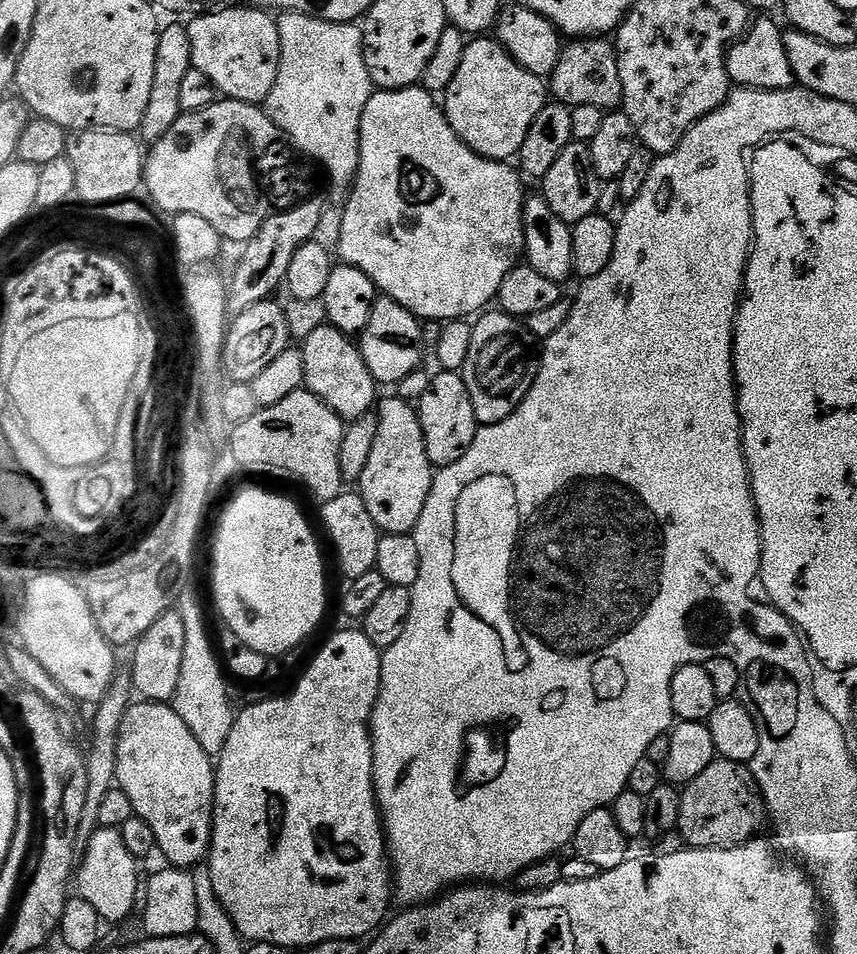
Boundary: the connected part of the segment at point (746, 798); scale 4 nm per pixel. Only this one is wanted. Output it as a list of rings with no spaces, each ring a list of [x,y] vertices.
[[[719,758],[712,761],[694,782],[690,782],[680,792],[680,822],[679,832],[684,839],[685,845],[689,848],[733,848],[739,844],[753,839],[760,828],[760,823],[766,820],[766,809],[764,801],[760,795],[760,787],[752,777],[751,767],[721,760]]]

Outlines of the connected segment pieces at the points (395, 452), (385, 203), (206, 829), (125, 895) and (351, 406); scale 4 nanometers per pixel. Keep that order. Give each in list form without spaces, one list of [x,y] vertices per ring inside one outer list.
[[[381,399],[375,409],[378,434],[374,434],[374,446],[358,481],[358,491],[381,533],[412,534],[418,518],[422,518],[422,506],[430,498],[434,469],[426,454],[419,411],[409,401],[391,399]]]
[[[413,86],[397,92],[373,91],[370,102],[366,102],[366,110],[362,110],[358,174],[347,193],[347,196],[349,195],[348,205],[345,206],[344,217],[340,220],[339,259],[345,264],[362,270],[362,274],[366,274],[366,278],[373,280],[383,295],[413,312],[421,321],[447,322],[475,317],[491,305],[488,304],[491,300],[493,303],[499,297],[502,282],[506,282],[506,274],[510,274],[510,270],[514,270],[524,256],[522,218],[524,217],[526,191],[524,192],[523,182],[525,183],[521,173],[511,163],[487,160],[485,156],[479,156],[473,148],[461,142],[458,134],[445,118],[444,109],[438,103],[437,97],[426,91],[424,87]]]
[[[137,701],[131,703],[125,712],[117,732],[118,753],[115,763],[115,776],[117,787],[123,790],[130,804],[134,806],[135,815],[142,818],[144,822],[149,823],[150,828],[154,832],[157,849],[160,854],[164,854],[166,862],[173,867],[179,869],[191,869],[192,865],[200,863],[207,857],[207,851],[211,847],[212,840],[212,818],[213,806],[215,804],[216,795],[216,777],[215,765],[213,759],[206,754],[202,746],[199,745],[197,738],[191,733],[190,728],[186,726],[186,722],[182,721],[171,705],[154,703],[152,701]]]
[[[119,828],[96,829],[95,834],[90,838],[86,850],[79,857],[78,871],[74,876],[74,884],[78,887],[78,895],[90,902],[94,910],[98,910],[101,921],[116,924],[119,920],[124,920],[132,911],[137,911],[136,895],[142,892],[142,878],[140,882],[140,872],[138,862],[126,850],[126,842],[122,842],[122,834]]]
[[[325,322],[302,342],[304,388],[312,391],[316,400],[326,402],[326,406],[330,406],[330,410],[334,410],[334,414],[338,414],[345,422],[369,415],[378,400],[377,382],[370,374],[370,370],[366,370],[366,362],[359,347],[348,340],[351,339],[345,333],[339,332],[337,328]]]

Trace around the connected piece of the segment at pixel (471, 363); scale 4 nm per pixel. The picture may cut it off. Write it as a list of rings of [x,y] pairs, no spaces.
[[[485,311],[472,324],[470,351],[462,369],[470,402],[474,402],[477,425],[497,424],[510,418],[522,398],[526,398],[530,386],[534,386],[537,367],[538,344],[527,327],[506,312]]]

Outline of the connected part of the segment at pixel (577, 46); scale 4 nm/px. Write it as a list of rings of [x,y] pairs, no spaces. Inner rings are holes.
[[[580,38],[561,47],[558,66],[550,77],[550,96],[553,101],[574,109],[578,106],[598,106],[616,110],[623,105],[622,78],[618,78],[618,58],[615,43],[604,38]]]

